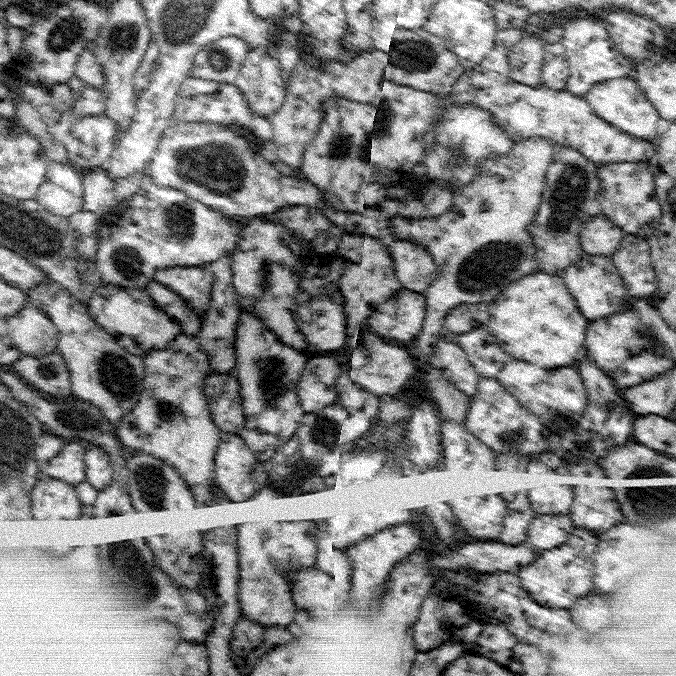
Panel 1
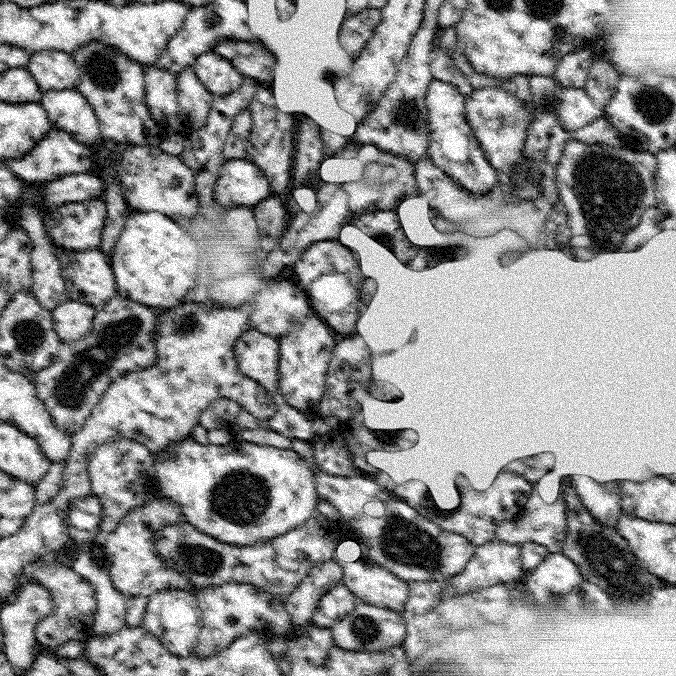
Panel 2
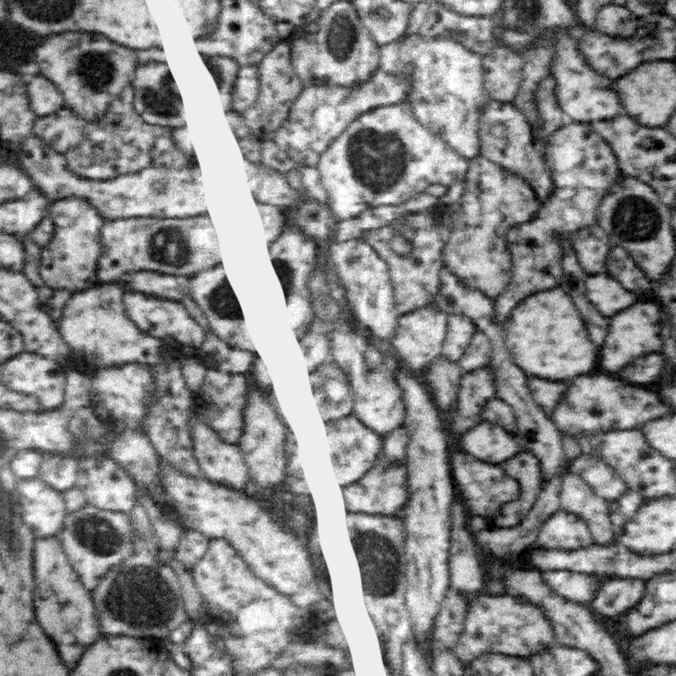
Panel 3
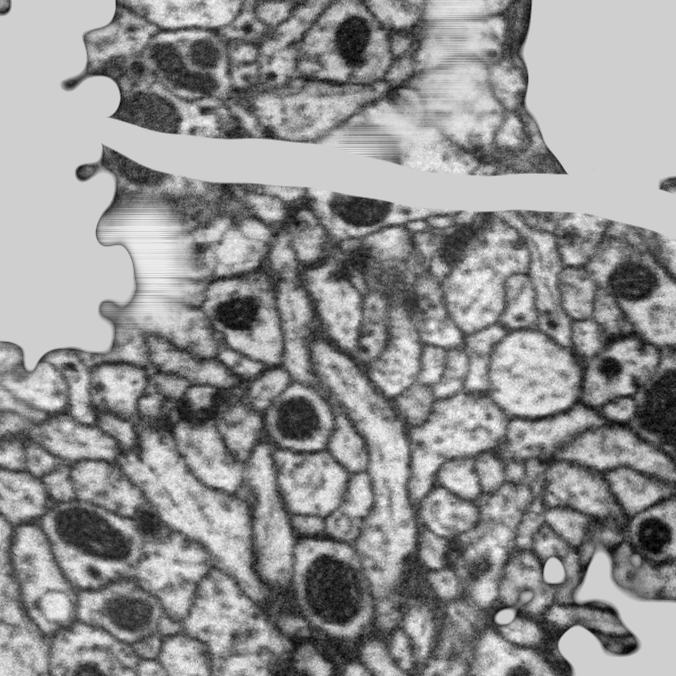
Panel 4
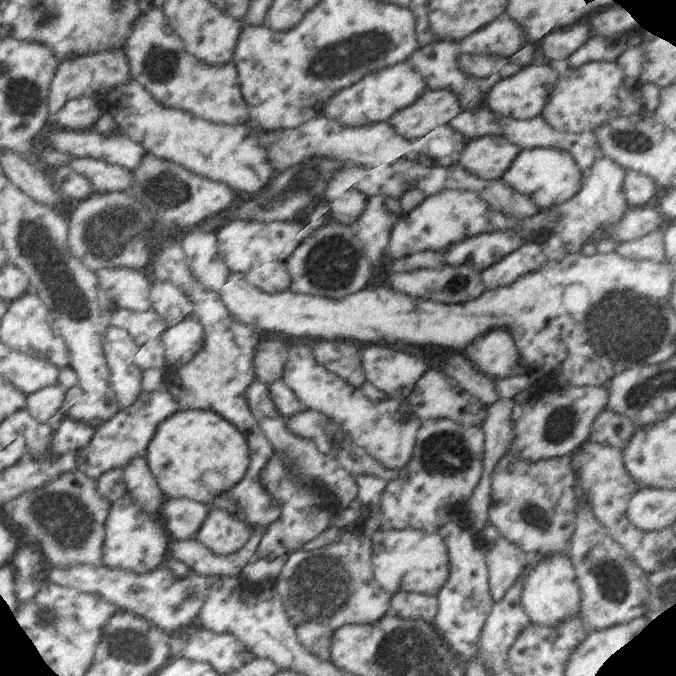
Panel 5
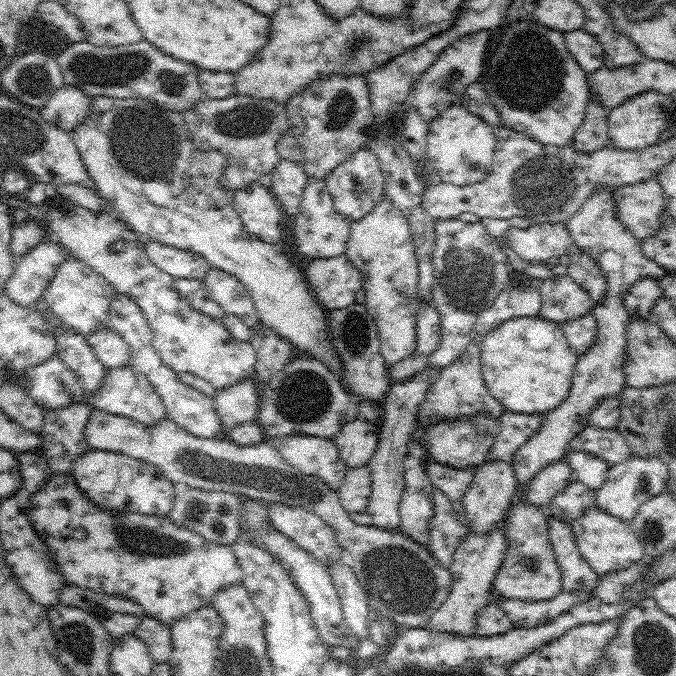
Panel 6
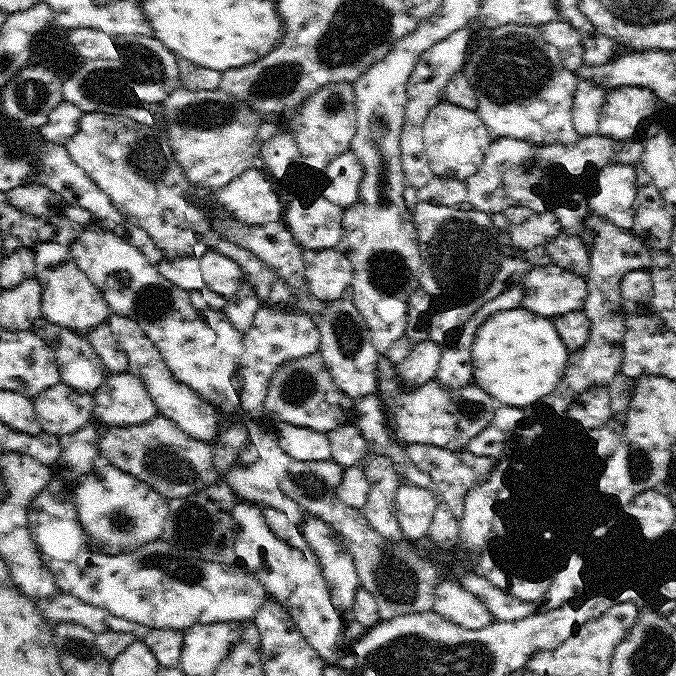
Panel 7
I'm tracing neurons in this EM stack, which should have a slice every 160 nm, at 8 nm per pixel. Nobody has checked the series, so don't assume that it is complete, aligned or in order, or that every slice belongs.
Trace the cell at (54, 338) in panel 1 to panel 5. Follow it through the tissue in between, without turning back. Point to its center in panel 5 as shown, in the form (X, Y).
(525, 95)

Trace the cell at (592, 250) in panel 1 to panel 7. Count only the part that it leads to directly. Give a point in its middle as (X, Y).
(551, 290)

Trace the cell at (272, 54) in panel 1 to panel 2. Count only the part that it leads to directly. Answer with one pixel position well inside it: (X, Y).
(334, 602)

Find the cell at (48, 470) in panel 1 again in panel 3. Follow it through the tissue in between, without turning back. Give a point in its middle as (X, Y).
(59, 473)

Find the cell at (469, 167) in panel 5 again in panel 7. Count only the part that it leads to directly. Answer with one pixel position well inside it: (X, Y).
(108, 349)

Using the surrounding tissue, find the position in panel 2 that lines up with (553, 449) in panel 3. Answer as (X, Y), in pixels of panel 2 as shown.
(200, 151)

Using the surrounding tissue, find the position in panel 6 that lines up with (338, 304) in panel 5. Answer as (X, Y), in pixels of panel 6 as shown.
(326, 363)

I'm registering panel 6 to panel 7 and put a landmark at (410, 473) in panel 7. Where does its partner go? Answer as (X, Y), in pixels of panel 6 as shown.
(416, 486)

